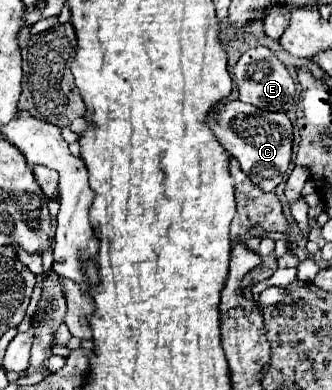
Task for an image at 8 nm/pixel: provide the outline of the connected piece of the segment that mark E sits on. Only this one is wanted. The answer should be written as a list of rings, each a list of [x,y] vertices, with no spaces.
[[[265,46],[249,48],[235,66],[235,86],[241,102],[249,102],[255,108],[269,112],[287,112],[295,100],[295,82],[289,70],[275,58],[275,54]]]

